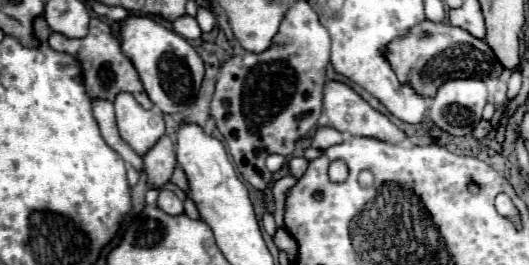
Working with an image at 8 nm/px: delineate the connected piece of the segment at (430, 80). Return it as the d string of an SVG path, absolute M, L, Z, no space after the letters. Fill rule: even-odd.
M424 19L420 25L414 25L404 37L396 37L396 41L392 41L392 45L388 45L388 49L384 49L384 55L388 57L388 63L392 65L392 71L396 73L396 77L400 77L400 81L404 81L404 85L412 85L412 89L416 89L416 93L420 93L422 97L434 97L436 89L444 81L450 81L450 79L470 79L470 77L472 79L492 79L492 75L502 73L502 65L492 55L492 49L488 47L488 43L472 37L468 31L464 31L460 27L432 23L428 19Z

